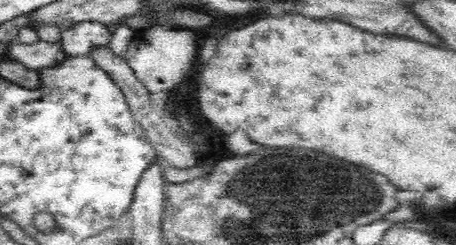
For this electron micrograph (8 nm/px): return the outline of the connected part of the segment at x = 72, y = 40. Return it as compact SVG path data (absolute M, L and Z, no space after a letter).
M80 22L61 31L61 47L68 57L91 56L94 47L106 47L112 33L100 22Z

